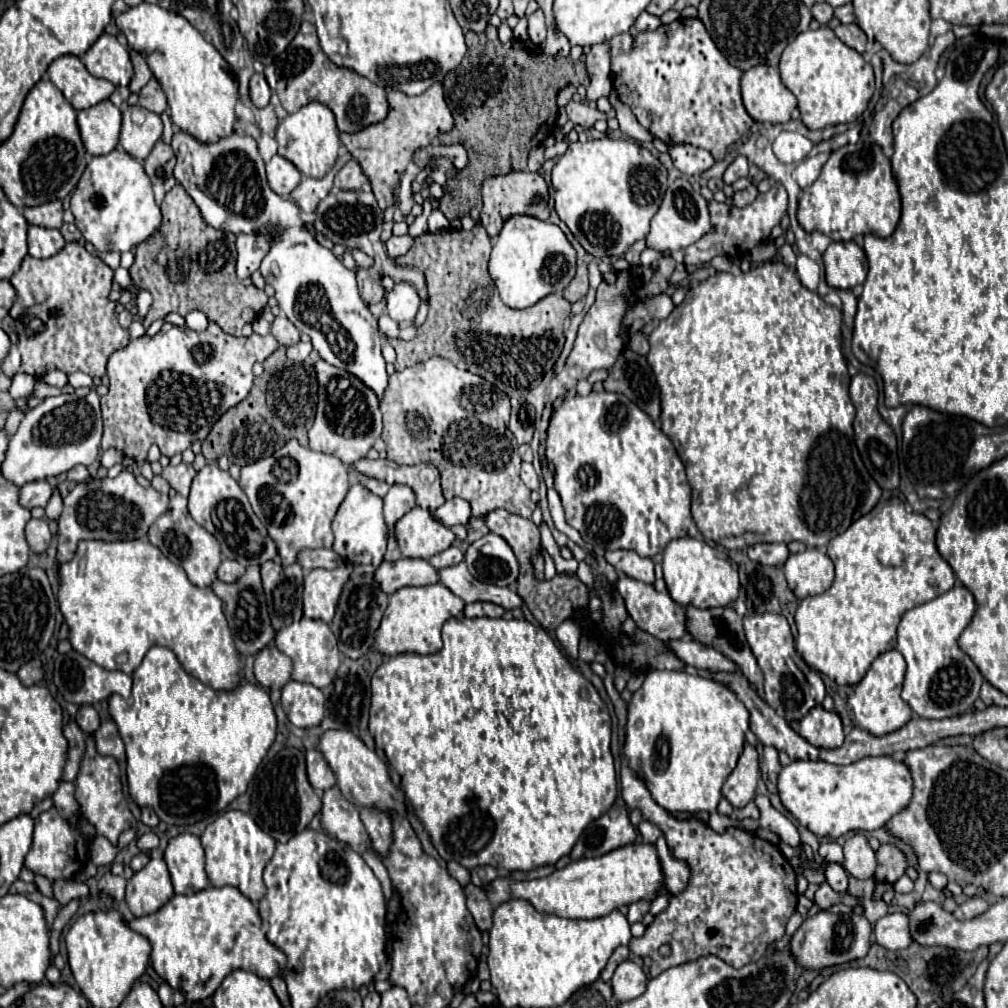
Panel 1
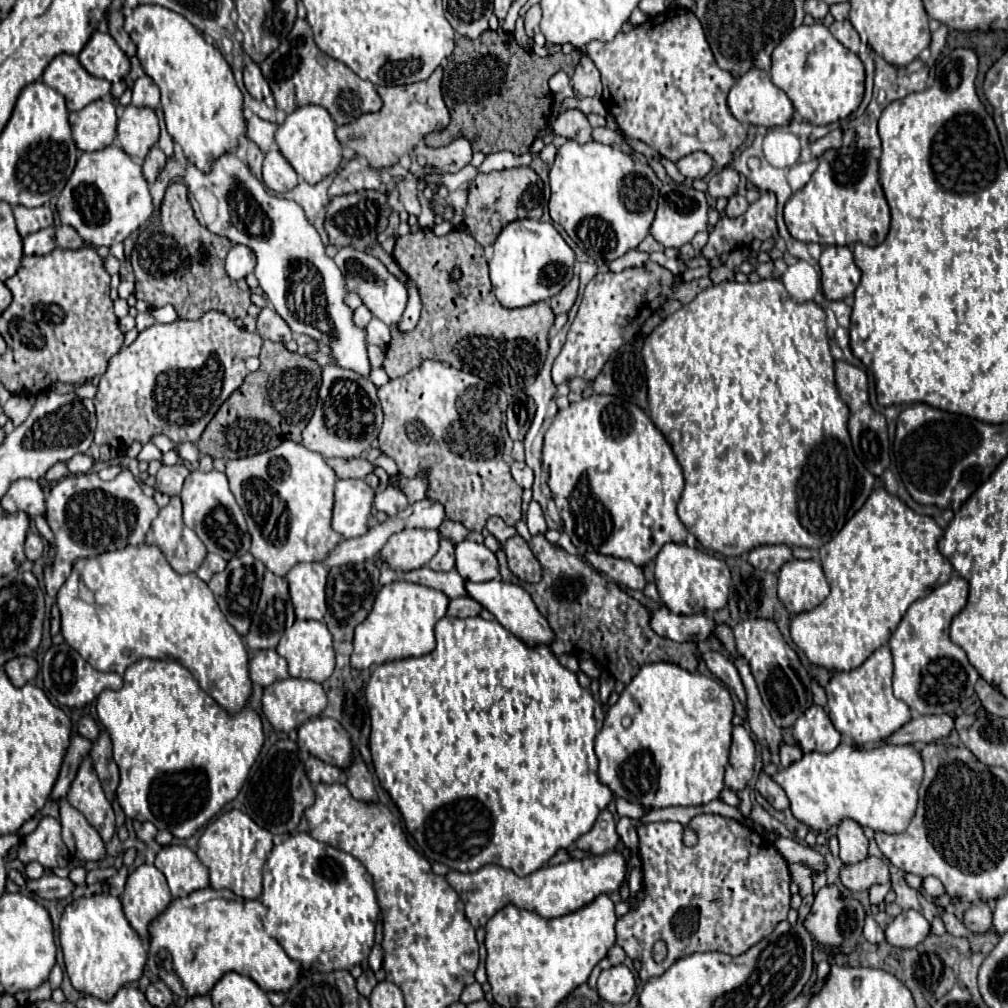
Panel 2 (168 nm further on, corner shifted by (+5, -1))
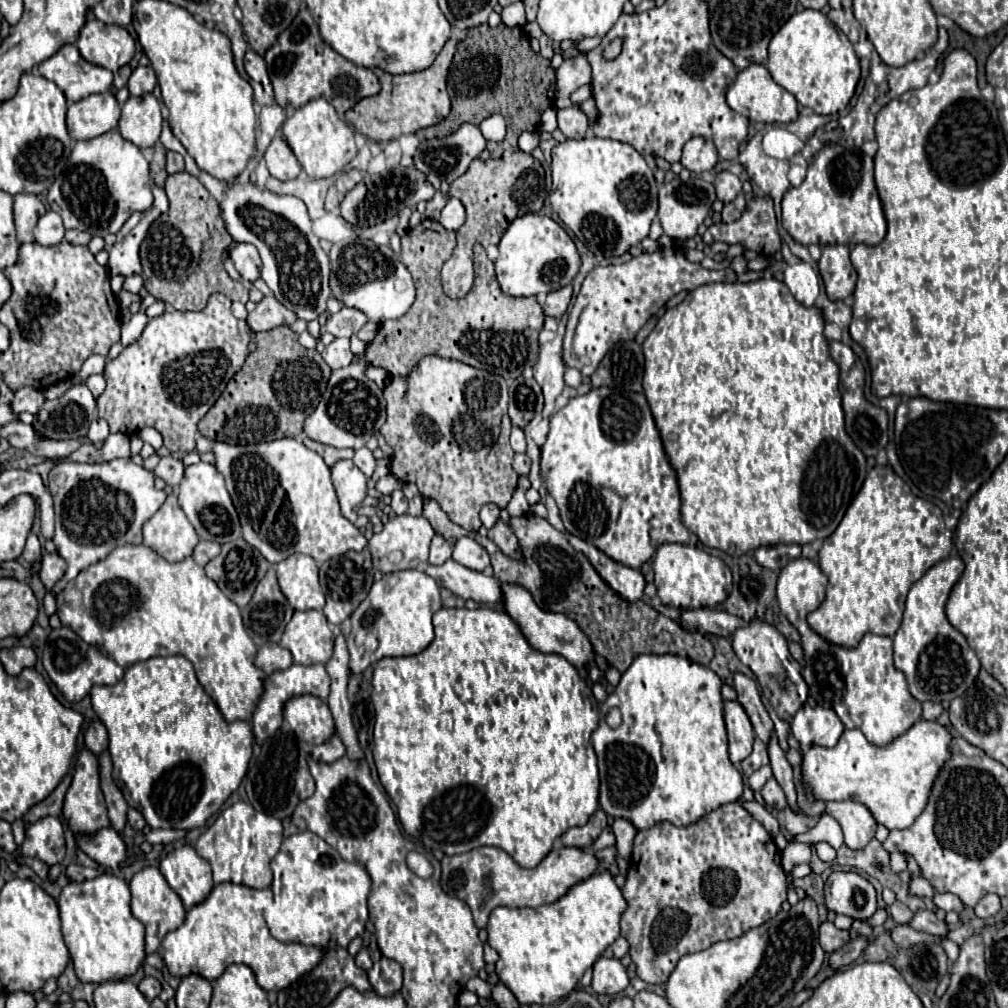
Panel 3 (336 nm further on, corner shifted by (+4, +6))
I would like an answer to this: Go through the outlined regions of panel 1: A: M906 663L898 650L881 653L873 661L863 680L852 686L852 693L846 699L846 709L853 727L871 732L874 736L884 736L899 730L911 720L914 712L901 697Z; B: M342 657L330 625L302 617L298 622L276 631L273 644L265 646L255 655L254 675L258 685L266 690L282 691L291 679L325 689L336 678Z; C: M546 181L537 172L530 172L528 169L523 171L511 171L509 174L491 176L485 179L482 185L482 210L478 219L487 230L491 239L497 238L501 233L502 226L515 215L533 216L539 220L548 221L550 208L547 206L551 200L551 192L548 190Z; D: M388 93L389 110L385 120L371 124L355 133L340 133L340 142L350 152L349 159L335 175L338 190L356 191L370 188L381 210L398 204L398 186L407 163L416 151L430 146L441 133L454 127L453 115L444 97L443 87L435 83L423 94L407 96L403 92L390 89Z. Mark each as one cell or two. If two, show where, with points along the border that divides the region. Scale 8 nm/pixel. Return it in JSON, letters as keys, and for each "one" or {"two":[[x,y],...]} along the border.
{"A":"one","B":{"two":[[273,643],[291,660],[291,678]]},"C":"one","D":{"two":[[352,159],[362,169],[368,185]]}}

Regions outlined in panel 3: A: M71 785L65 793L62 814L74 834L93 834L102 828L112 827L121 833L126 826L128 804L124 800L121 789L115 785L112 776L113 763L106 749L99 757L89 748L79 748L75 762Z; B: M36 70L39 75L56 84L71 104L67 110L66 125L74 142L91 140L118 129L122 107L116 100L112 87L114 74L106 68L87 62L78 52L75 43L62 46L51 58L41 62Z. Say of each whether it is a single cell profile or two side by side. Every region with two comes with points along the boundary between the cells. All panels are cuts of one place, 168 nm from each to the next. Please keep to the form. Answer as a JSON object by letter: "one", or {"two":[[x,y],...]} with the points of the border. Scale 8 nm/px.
{"A":{"two":[[98,757],[99,787],[103,794],[108,820],[112,826]]},"B":{"two":[[112,90],[106,89],[91,93],[71,104]]}}

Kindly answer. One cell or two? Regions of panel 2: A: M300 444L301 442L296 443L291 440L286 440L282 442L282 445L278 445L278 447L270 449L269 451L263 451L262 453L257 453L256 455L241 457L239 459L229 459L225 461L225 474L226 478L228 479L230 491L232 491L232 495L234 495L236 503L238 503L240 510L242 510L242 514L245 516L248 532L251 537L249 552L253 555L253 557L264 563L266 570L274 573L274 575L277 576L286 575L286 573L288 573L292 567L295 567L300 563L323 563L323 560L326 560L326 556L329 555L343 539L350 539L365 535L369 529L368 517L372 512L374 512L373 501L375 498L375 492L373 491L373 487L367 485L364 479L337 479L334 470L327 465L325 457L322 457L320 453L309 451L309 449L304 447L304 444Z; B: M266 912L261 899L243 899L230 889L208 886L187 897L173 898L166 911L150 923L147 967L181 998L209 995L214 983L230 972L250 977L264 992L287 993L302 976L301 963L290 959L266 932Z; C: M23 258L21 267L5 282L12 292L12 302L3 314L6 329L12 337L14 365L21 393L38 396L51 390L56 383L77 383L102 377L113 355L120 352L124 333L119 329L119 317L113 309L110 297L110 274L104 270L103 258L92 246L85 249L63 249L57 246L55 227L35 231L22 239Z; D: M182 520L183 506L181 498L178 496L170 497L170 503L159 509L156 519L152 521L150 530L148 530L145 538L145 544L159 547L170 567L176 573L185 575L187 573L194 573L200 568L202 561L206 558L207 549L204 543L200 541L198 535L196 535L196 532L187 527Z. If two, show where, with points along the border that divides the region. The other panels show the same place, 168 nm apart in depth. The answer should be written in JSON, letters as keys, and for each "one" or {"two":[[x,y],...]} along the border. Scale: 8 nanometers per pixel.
{"A":{"two":[[337,479],[333,489],[334,499],[330,525],[343,538]]},"B":"one","C":{"two":[[57,246],[47,254],[24,255]]},"D":"one"}

